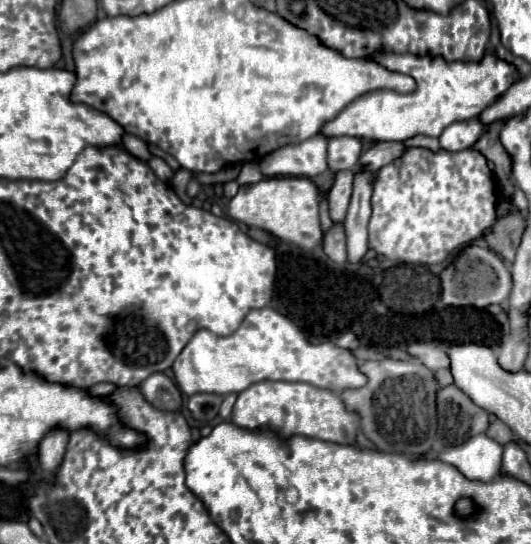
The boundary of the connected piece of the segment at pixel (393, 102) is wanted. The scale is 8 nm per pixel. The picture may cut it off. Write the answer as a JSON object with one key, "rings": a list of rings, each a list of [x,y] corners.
{"rings":[[[377,53],[371,57],[375,63],[389,71],[403,73],[415,79],[417,89],[411,93],[397,93],[391,89],[375,89],[351,101],[333,121],[327,121],[319,135],[325,139],[351,135],[371,141],[405,141],[417,135],[439,137],[445,127],[455,121],[469,121],[477,117],[487,105],[491,105],[515,79],[515,67],[497,59],[495,55],[485,55],[481,63],[461,63],[443,61],[441,57],[413,57],[409,53]]]}

